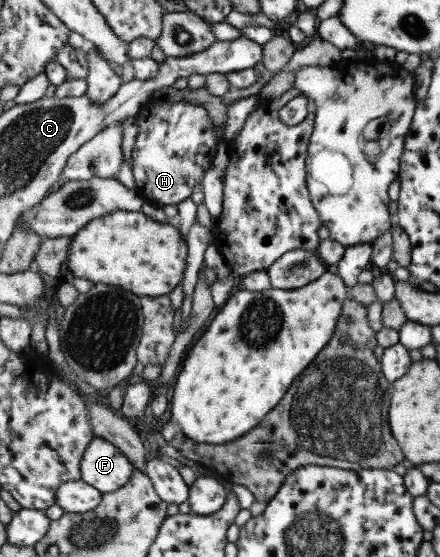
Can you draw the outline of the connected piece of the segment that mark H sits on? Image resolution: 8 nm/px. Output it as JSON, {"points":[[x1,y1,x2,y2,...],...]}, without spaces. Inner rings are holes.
{"points":[[252,94,236,100,227,110,227,120,223,135,218,135,216,125,206,106,181,101,180,103,162,103,150,107,146,121,139,121,139,131,132,151,132,171,136,185,147,201,155,204,174,205,190,199,194,195,192,187,198,187,204,181,207,171,215,162,220,144,231,145,238,139,240,131,246,127,246,119,258,111,264,99,261,94]]}

